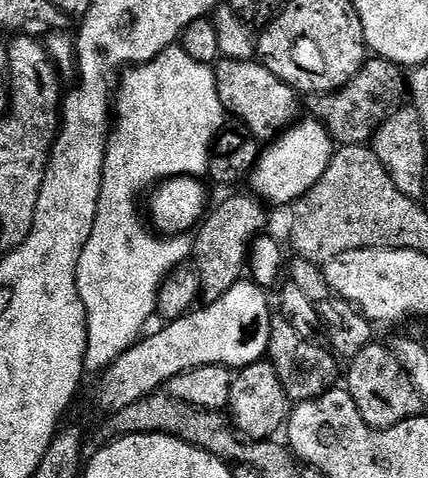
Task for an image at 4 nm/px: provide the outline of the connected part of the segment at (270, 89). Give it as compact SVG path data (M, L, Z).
M226 57L215 66L214 70L218 97L225 112L235 120L245 123L258 141L274 139L295 122L298 93L288 83L274 77L274 73L270 73L262 63Z

